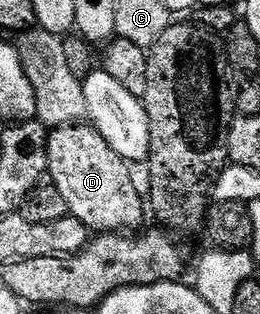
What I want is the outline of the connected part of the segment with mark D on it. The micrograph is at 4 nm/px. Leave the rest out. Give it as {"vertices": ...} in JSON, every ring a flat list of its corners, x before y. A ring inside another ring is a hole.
{"vertices":[[93,124,55,128,49,134,46,151,49,180,60,187,60,195,70,208,69,216,80,219,91,231,134,231,146,213,148,217,143,194,138,194,138,185,130,174,131,166,105,142]]}

